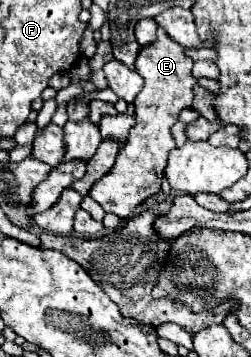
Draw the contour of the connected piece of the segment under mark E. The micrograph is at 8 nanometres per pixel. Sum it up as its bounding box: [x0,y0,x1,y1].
[87,29,197,219]

